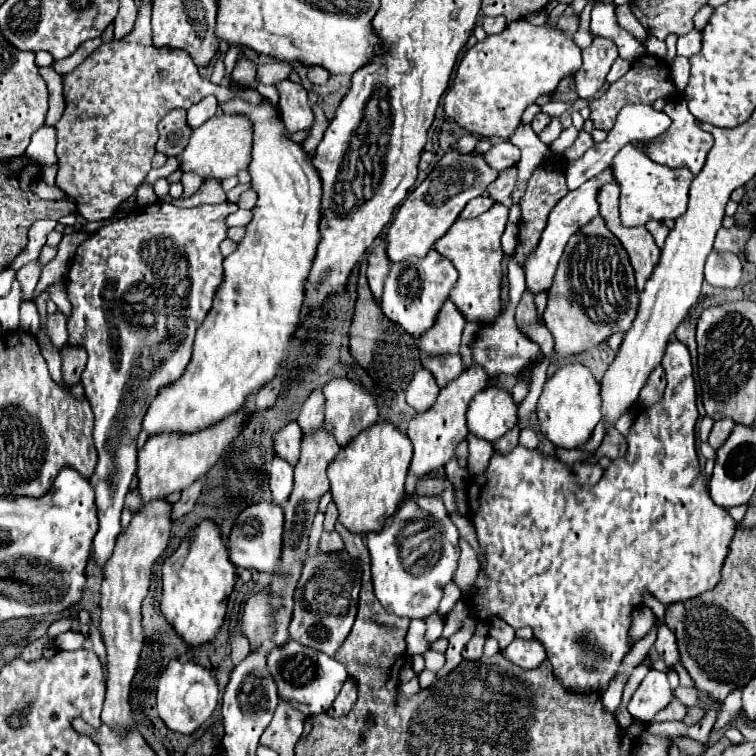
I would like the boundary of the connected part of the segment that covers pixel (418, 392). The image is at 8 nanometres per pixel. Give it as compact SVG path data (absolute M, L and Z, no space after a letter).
M422 367L406 389L406 401L410 407L414 407L420 413L420 411L428 411L434 405L438 393L440 393L440 387L436 379L428 369Z

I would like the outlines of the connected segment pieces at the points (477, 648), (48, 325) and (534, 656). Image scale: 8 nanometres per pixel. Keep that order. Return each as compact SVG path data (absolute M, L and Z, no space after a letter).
M472 637L468 643L466 643L466 647L464 647L464 651L462 651L462 657L464 659L478 659L480 655L482 655L482 647L484 647L484 639L486 637Z
M56 311L56 313L52 313L52 315L46 317L44 329L46 329L46 335L48 335L50 343L52 343L56 349L64 347L66 341L68 341L68 329L66 329L66 323L68 323L68 319L66 319L64 313L60 313L60 311Z
M514 639L506 649L500 651L504 659L510 663L522 667L522 669L536 669L544 659L546 659L546 649L540 641L536 639Z

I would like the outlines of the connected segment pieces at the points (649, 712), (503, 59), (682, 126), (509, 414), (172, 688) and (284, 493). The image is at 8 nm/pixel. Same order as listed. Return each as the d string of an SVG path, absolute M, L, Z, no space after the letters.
M650 669L628 703L628 711L640 723L650 723L654 715L672 701L672 687L664 671Z
M524 19L512 21L502 33L478 41L462 57L454 83L444 99L444 111L468 133L508 139L524 113L544 93L554 93L560 79L582 65L580 49L560 29L536 27Z
M680 101L680 105L672 105L666 103L664 113L668 113L668 117L672 117L672 129L668 129L668 133L662 133L660 137L652 139L652 145L648 145L648 157L652 157L654 161L658 161L660 165L668 165L672 169L680 169L686 167L690 169L694 175L698 175L706 163L706 155L714 145L714 137L706 131L702 131L696 123L696 117L688 111L686 101Z
M486 387L474 395L468 407L468 429L472 435L494 443L516 425L516 409L508 391Z
M172 659L164 673L158 679L158 689L156 689L156 707L160 719L168 725L168 729L178 731L178 733L192 733L196 731L202 723L210 719L210 715L216 709L218 703L218 685L210 671L206 671L202 665L194 661L180 661Z
M274 457L272 465L268 467L270 475L270 489L272 489L272 501L276 505L282 505L288 501L292 493L294 483L294 467L288 461L282 461L280 457Z

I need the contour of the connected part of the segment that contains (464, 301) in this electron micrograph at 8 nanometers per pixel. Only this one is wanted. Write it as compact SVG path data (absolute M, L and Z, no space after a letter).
M496 203L494 209L486 211L476 219L460 219L452 229L448 229L446 237L436 241L436 251L452 261L458 271L458 285L450 291L452 303L460 309L466 321L472 323L488 323L494 321L502 313L502 247L500 237L508 223L508 209L502 203Z

